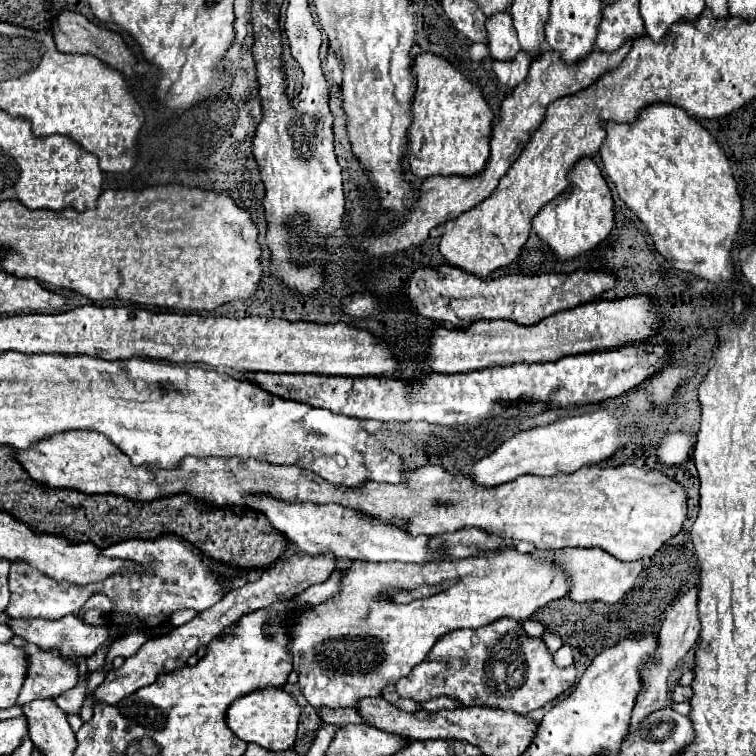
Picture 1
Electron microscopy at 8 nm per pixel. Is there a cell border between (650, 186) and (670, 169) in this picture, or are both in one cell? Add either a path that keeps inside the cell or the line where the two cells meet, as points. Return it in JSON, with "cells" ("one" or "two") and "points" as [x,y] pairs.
{"cells":"one","points":[[670,185]]}

